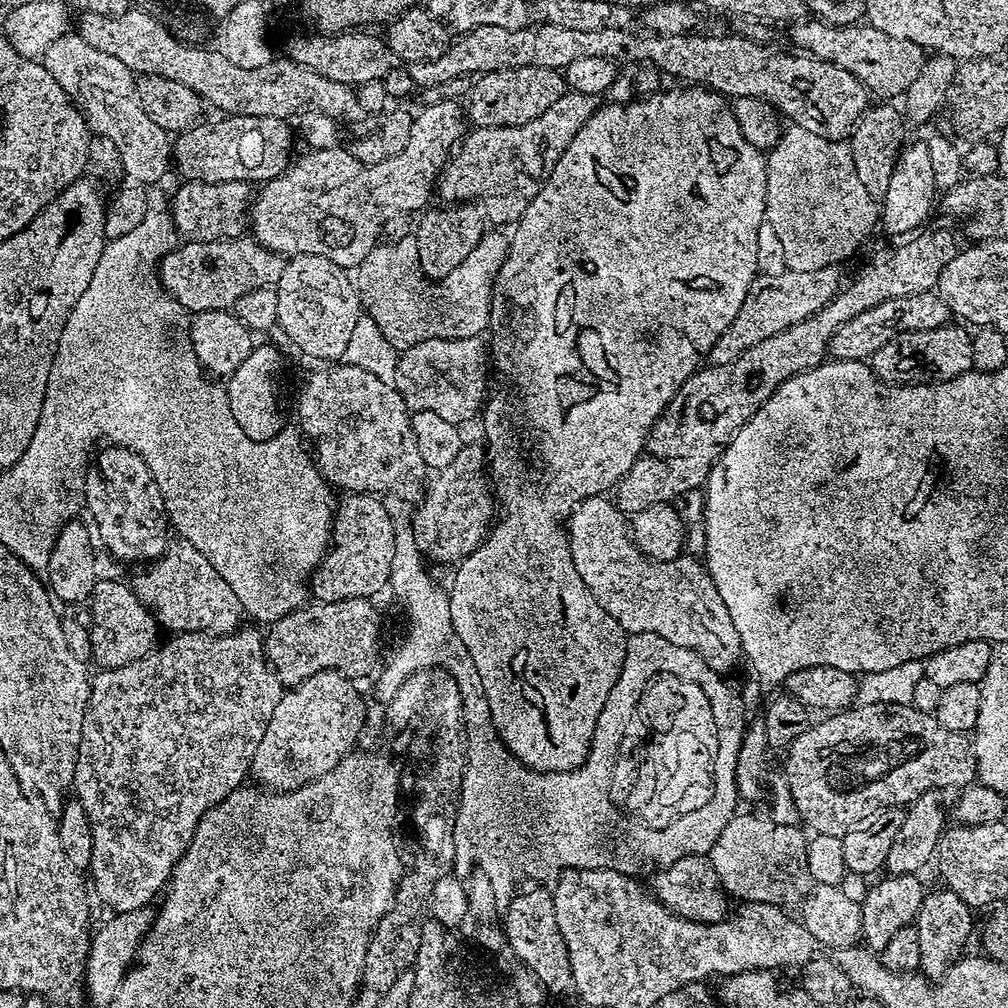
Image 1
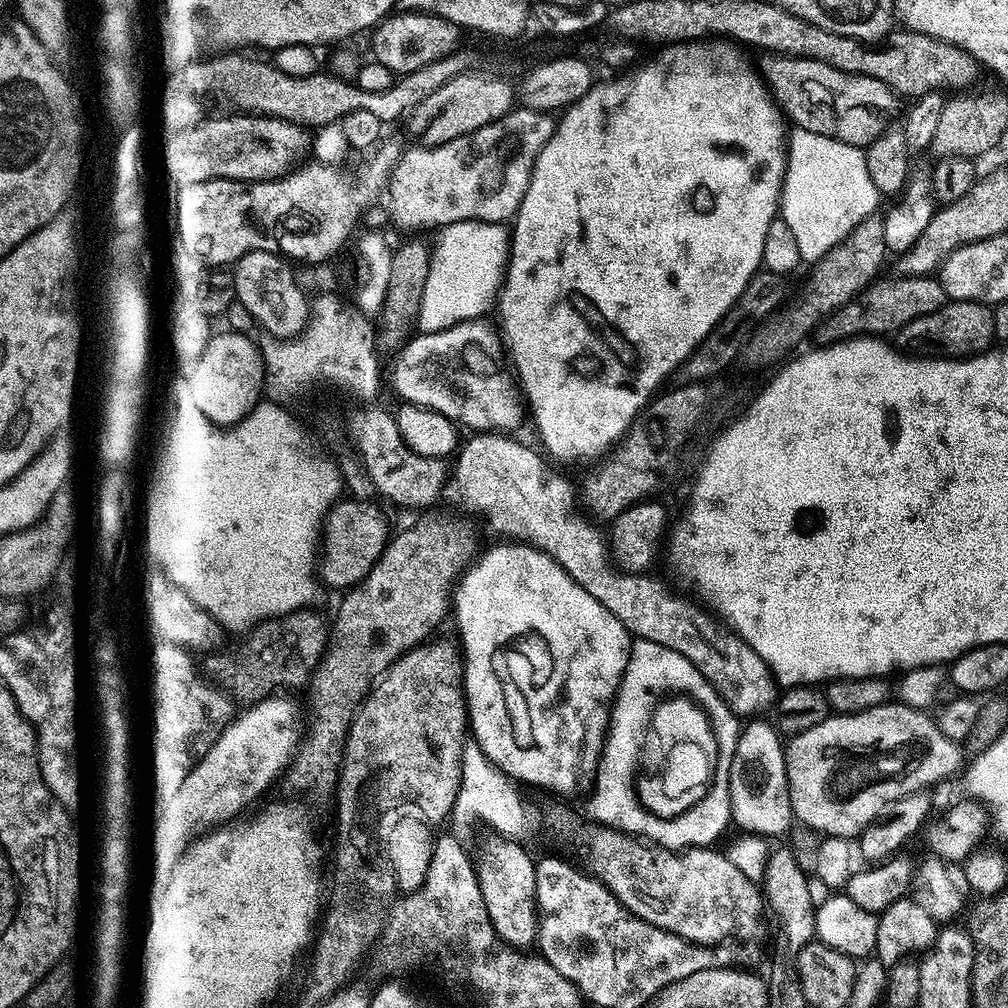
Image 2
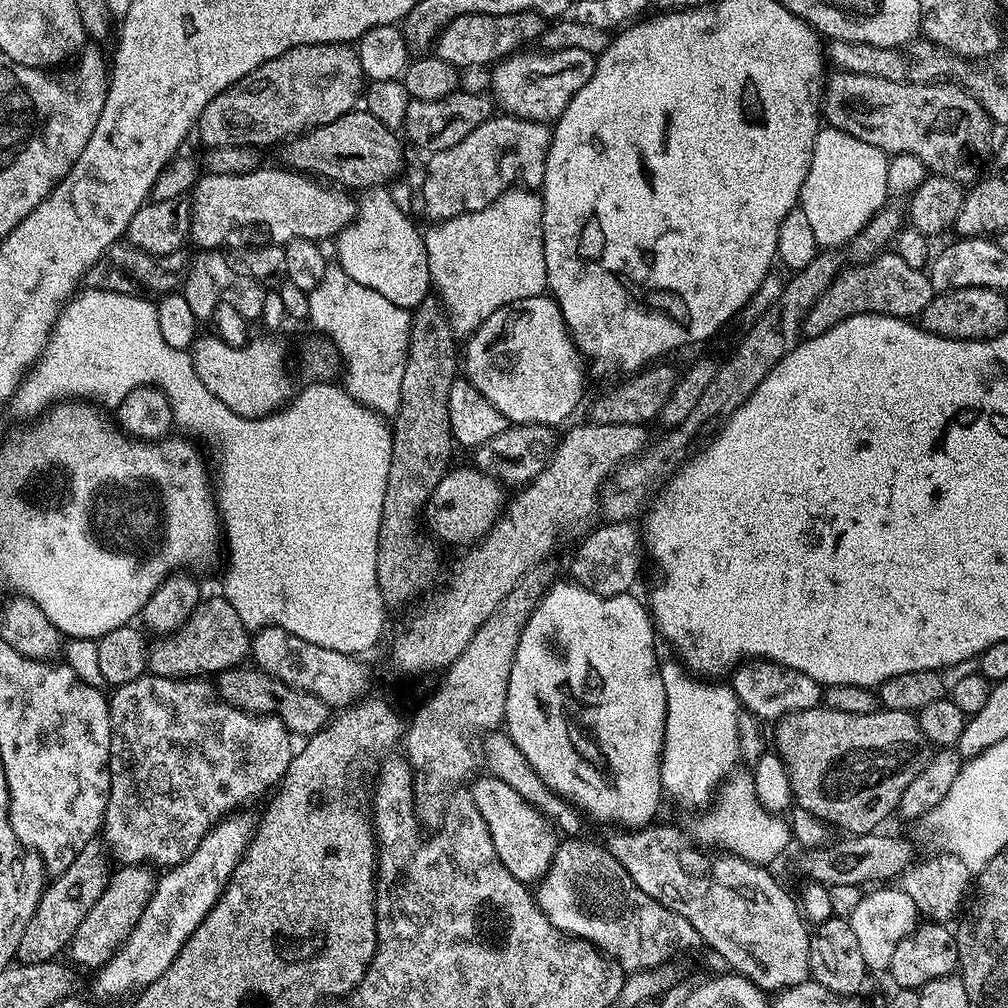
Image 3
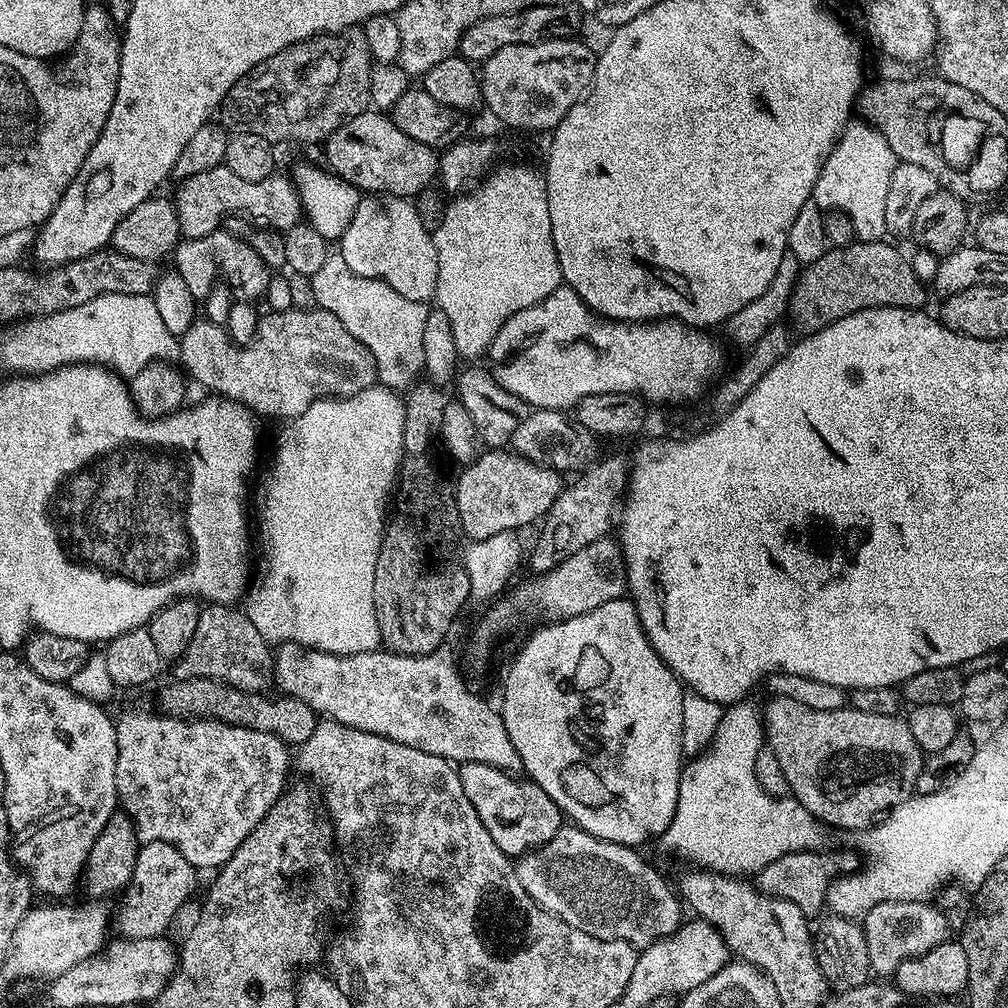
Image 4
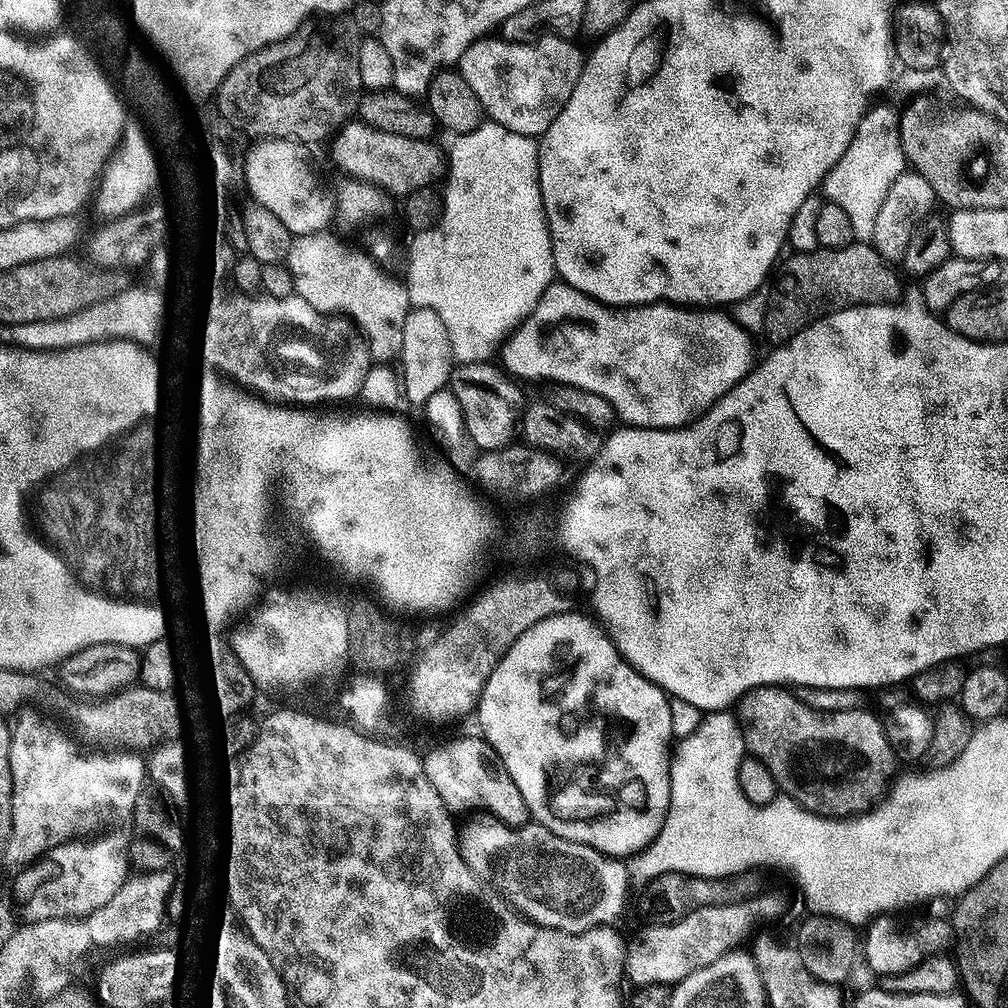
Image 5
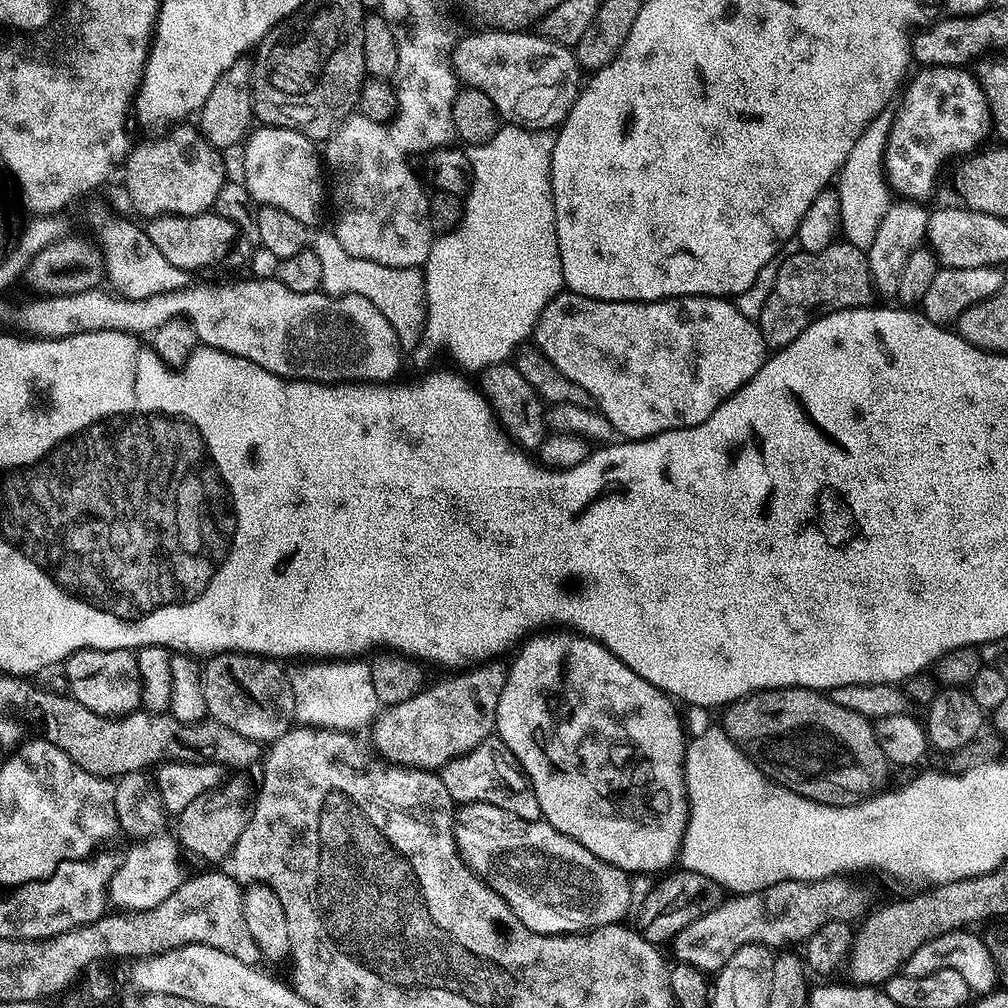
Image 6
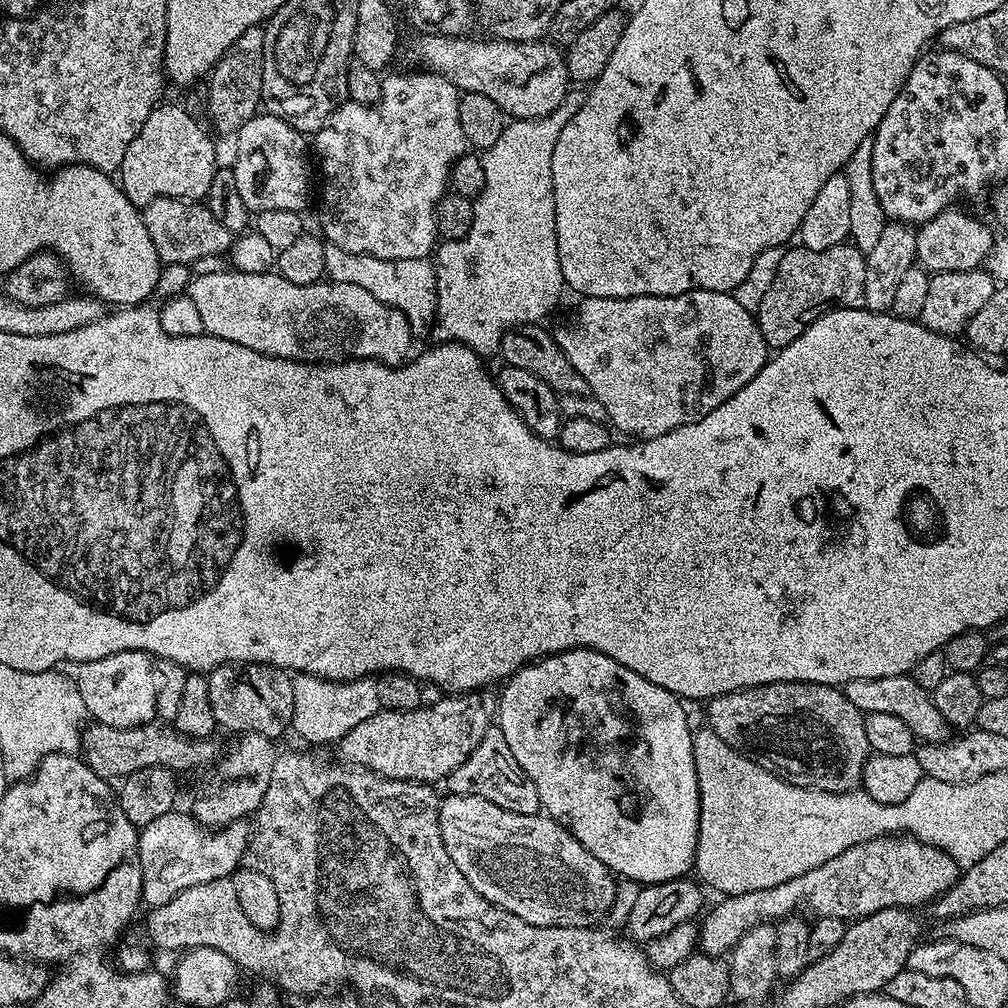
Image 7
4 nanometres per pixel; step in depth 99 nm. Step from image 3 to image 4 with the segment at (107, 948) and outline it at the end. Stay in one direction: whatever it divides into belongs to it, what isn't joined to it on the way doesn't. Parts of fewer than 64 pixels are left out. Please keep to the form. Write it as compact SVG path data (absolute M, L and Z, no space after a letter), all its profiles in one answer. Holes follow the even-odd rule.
M150 842L137 851L132 879L123 889L124 901L114 912L114 928L126 940L155 940L165 935L168 923L176 916L176 910L187 900L196 884L197 869L182 858L173 844Z

